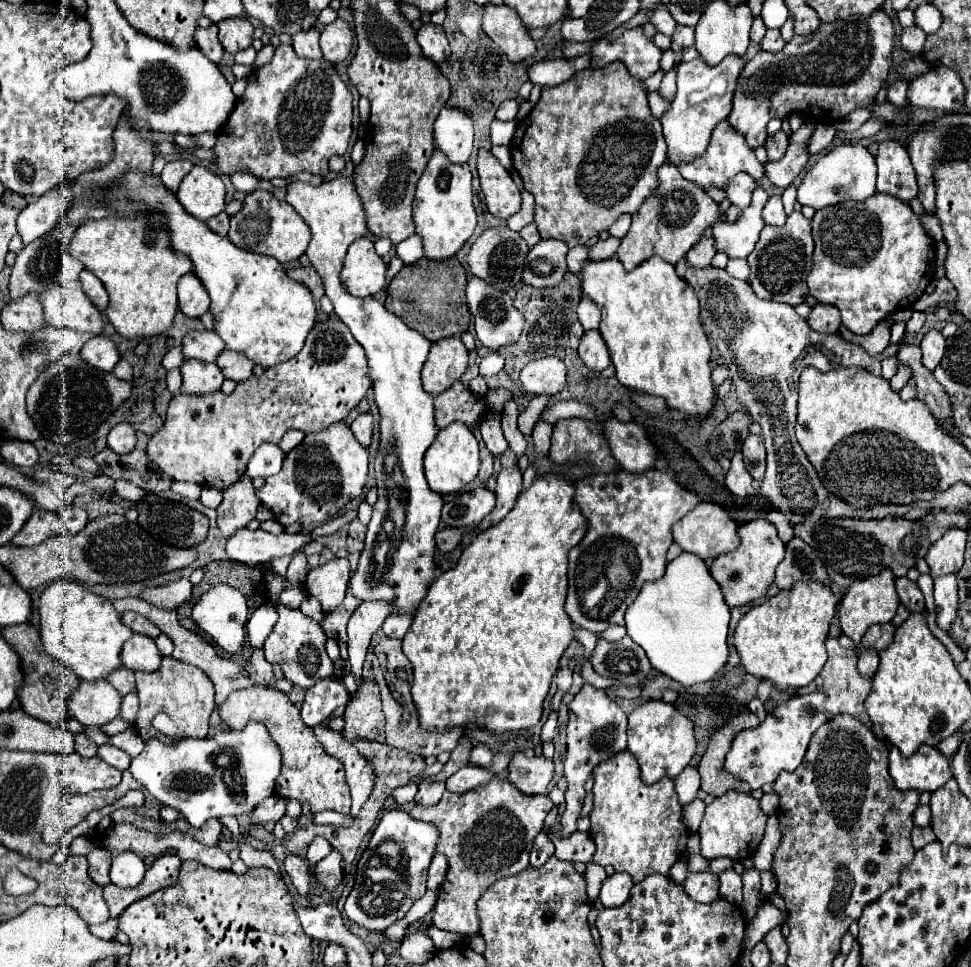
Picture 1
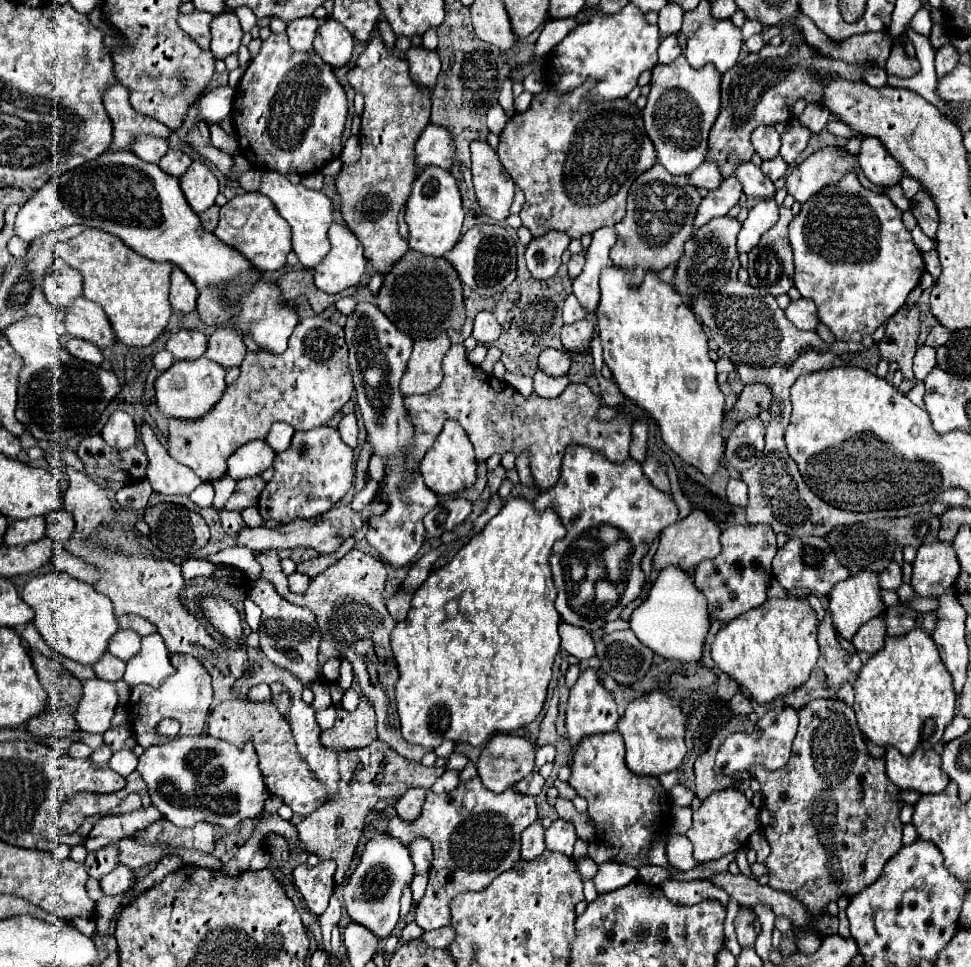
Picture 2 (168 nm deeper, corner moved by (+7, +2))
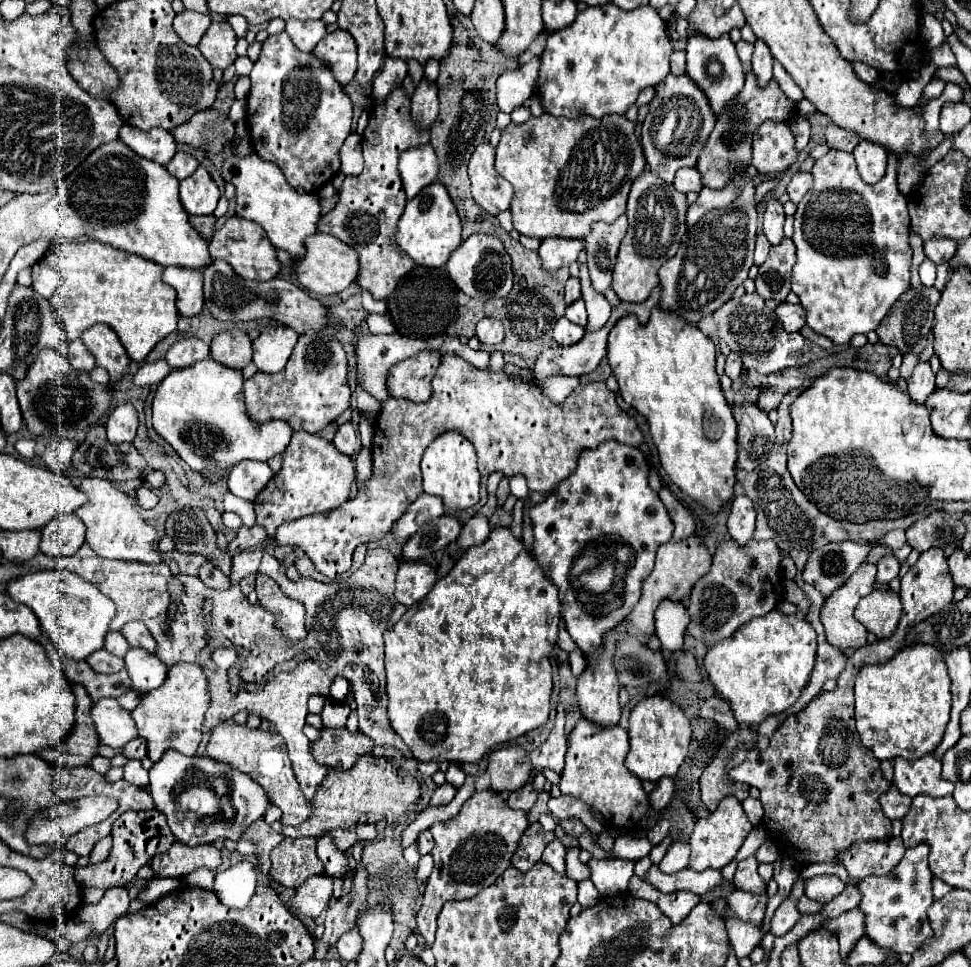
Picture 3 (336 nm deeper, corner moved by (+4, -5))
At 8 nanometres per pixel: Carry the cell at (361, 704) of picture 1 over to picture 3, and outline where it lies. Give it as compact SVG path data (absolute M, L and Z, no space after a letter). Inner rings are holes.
M323 728L321 738L311 744L315 760L335 770L351 768L359 756L371 752L375 742L367 740L363 732L349 732L347 728Z

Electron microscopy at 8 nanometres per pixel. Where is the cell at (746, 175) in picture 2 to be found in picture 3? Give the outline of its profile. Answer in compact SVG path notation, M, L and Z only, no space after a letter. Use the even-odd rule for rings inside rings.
M765 202L763 214L763 232L771 244L779 244L783 240L783 204L781 202Z

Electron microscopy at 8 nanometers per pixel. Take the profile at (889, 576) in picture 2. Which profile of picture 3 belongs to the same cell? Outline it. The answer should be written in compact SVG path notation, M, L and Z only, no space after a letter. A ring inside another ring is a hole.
M885 556L877 564L877 584L889 584L899 574L899 562L895 556Z

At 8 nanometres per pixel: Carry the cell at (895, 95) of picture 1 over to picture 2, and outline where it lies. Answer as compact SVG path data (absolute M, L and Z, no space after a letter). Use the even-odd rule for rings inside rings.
M868 67L864 71L864 81L870 85L870 87L884 87L886 85L886 71L880 69L880 67Z

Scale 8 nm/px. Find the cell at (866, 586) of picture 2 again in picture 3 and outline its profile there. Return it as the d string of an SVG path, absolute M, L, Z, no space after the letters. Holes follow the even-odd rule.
M863 564L841 588L837 588L823 604L821 610L821 622L825 626L825 634L827 634L827 642L833 644L835 648L841 648L843 652L853 652L857 648L863 648L867 642L867 630L863 628L863 624L859 624L853 616L853 610L857 606L857 602L867 596L873 590L875 584L875 566L871 564Z

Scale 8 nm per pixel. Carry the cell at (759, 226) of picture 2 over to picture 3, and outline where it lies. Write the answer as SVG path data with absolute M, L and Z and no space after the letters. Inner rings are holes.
M759 232L757 238L755 238L755 264L757 264L757 266L763 264L763 260L767 258L769 248L771 248L771 244L769 244L767 236L763 236L763 232Z

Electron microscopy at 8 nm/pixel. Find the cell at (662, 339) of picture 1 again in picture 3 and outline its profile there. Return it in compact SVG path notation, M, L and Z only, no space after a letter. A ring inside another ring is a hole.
M655 306L645 326L637 320L635 314L627 314L611 328L607 360L613 370L613 376L619 382L619 392L623 400L647 418L665 472L685 494L701 502L707 510L719 512L721 506L733 496L737 422L719 386L719 376L715 372L713 340L707 338L697 326L683 320L679 314Z

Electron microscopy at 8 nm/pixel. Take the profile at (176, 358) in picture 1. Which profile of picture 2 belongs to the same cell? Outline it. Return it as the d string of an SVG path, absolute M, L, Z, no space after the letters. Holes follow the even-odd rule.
M144 423L142 427L142 441L146 445L148 455L148 481L156 493L162 495L188 495L196 489L202 479L186 465L174 461L166 447L156 439L152 429Z

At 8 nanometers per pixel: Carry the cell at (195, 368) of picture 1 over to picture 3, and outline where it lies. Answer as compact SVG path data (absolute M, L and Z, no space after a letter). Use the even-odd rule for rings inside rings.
M211 358L173 370L155 390L153 398L153 428L165 438L173 450L191 466L191 470L203 474L205 482L217 482L215 472L207 472L203 460L211 458L223 468L225 474L241 460L267 462L269 458L283 454L291 442L291 426L283 420L255 424L247 420L243 404L243 376L241 370L227 368Z

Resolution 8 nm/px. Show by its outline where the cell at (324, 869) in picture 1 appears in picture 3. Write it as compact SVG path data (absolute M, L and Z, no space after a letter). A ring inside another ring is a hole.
M315 874L309 876L303 882L303 886L297 888L293 906L301 914L309 918L317 918L327 908L331 896L333 896L333 878L327 874Z

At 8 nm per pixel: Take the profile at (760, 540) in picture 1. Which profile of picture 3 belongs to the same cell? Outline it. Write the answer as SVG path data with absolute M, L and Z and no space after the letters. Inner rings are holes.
M725 538L715 554L711 570L693 586L689 596L689 634L703 640L707 646L713 646L739 630L755 616L771 612L781 598L781 550L773 540L751 540L741 546L733 538Z

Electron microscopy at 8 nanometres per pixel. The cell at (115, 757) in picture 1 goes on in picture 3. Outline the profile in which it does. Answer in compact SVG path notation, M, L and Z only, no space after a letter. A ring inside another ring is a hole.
M129 760L125 766L123 766L123 780L139 786L139 788L145 788L149 784L149 778L147 778L147 770L141 766L139 760Z

